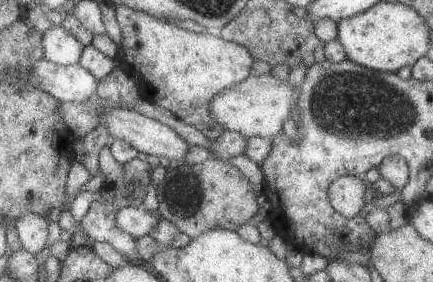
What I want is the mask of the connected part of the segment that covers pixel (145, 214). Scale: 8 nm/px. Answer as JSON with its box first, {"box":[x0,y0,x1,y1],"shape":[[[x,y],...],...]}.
{"box":[118,206,162,238],"shape":[[[128,206],[118,212],[119,229],[133,235],[135,238],[150,236],[151,231],[162,221],[161,214],[142,206]]]}

